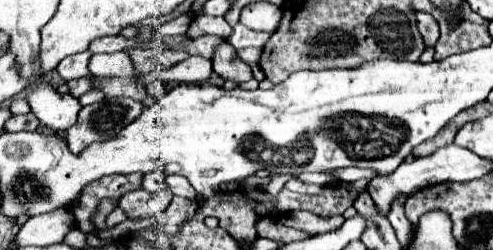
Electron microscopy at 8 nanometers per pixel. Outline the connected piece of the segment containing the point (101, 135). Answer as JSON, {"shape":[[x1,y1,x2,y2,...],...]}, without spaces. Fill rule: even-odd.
{"shape":[[128,97,104,99,100,103,82,107,76,125,72,125,64,139,68,149,74,155,80,155,90,143,108,141,124,129,124,125,132,123,142,113,142,103,132,101]]}

